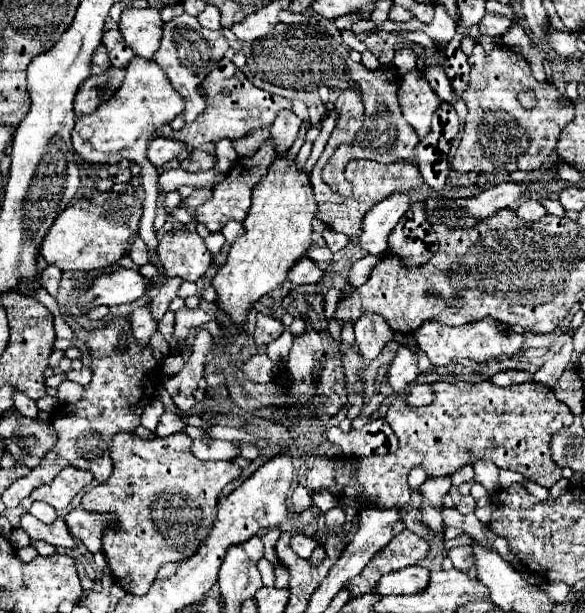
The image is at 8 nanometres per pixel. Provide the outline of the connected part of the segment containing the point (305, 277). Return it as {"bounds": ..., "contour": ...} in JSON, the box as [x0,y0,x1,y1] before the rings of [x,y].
{"bounds":[289,258,323,284],"contour":[[[301,258],[289,272],[293,284],[317,284],[323,278],[323,270],[309,258]]]}

